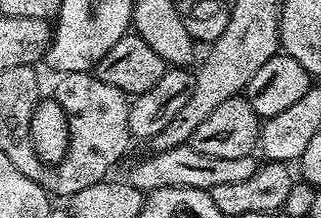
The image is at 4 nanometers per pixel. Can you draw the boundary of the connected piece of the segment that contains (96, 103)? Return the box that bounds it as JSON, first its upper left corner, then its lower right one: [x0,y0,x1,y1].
[58,71,132,198]

